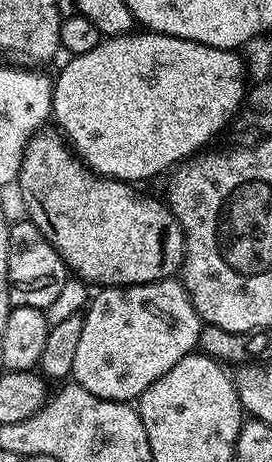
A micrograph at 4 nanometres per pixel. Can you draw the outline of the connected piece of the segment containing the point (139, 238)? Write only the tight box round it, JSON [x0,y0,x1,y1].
[16,128,186,288]

